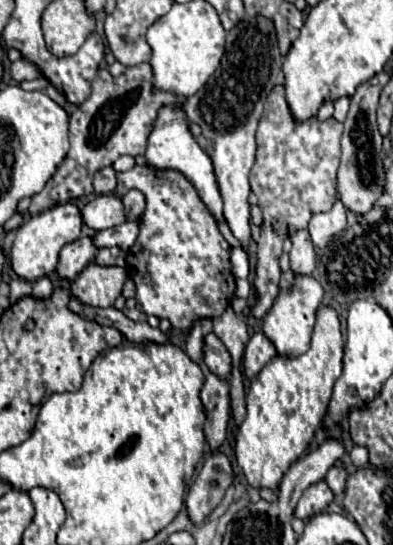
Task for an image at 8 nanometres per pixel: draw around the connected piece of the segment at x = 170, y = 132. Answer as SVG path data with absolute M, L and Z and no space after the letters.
M173 104L173 106L163 106L157 114L153 132L147 138L147 150L145 150L145 158L153 168L173 168L183 172L197 188L201 200L207 204L207 208L211 210L211 214L217 218L217 222L225 222L223 216L223 202L221 202L221 194L217 190L217 178L213 174L213 162L211 158L205 154L205 150L199 146L197 138L191 134L189 130L189 120L185 118L183 106L181 104Z

